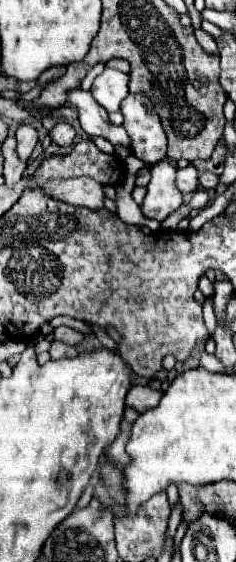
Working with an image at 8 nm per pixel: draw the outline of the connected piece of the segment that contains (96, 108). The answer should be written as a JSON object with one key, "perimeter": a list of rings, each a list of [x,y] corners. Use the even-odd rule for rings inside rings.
{"perimeter":[[[67,90],[67,104],[75,106],[79,112],[79,124],[89,136],[103,136],[107,138],[113,146],[115,144],[125,144],[127,142],[127,132],[121,126],[113,126],[107,118],[107,112],[103,106],[97,104],[97,100],[91,96],[89,90]]]}

